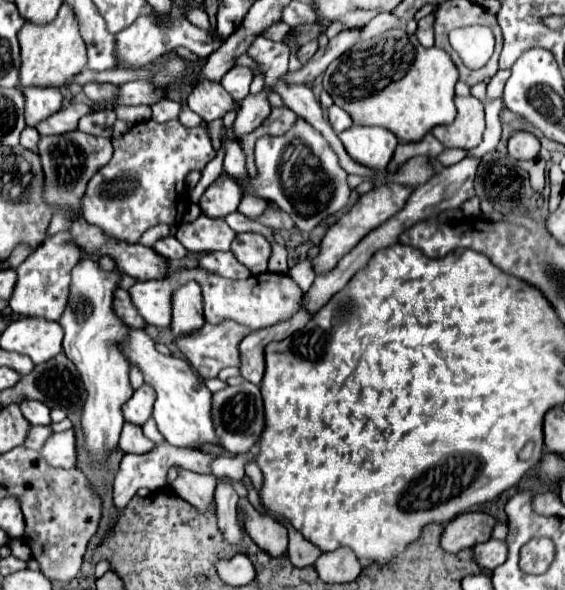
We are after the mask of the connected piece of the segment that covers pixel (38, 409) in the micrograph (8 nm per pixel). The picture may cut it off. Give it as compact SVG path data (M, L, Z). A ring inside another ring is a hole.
M24 400L20 404L20 410L30 424L40 424L40 426L50 424L50 408L38 400Z

